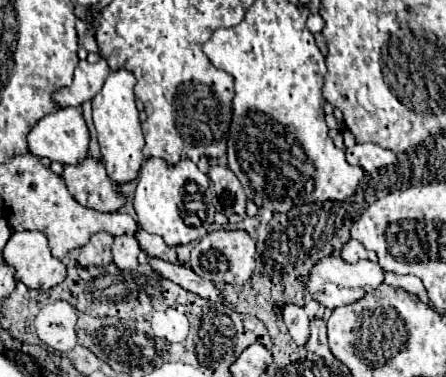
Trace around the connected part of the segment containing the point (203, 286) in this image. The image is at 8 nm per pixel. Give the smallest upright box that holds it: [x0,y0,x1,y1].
[147,257,223,303]

